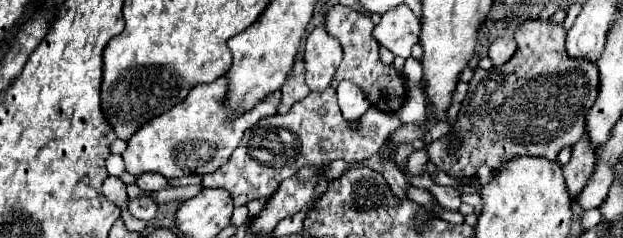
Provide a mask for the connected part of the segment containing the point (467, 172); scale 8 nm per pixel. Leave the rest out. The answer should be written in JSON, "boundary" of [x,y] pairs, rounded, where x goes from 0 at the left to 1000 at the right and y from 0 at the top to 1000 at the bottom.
{"boundary":[[[843,84],[827,126],[827,168],[833,185],[830,218],[807,277],[795,277],[791,294],[762,286],[759,328],[753,345],[750,403],[737,462],[734,513],[727,529],[730,580],[743,588],[743,622],[753,630],[753,689],[743,706],[743,739],[762,739],[766,706],[782,689],[791,714],[801,714],[820,664],[833,655],[865,655],[878,672],[891,672],[897,630],[907,613],[920,613],[939,555],[939,479],[945,445],[958,412],[961,319],[958,277],[945,252],[913,244],[907,210],[907,118],[891,109],[884,92],[868,84]]]}

